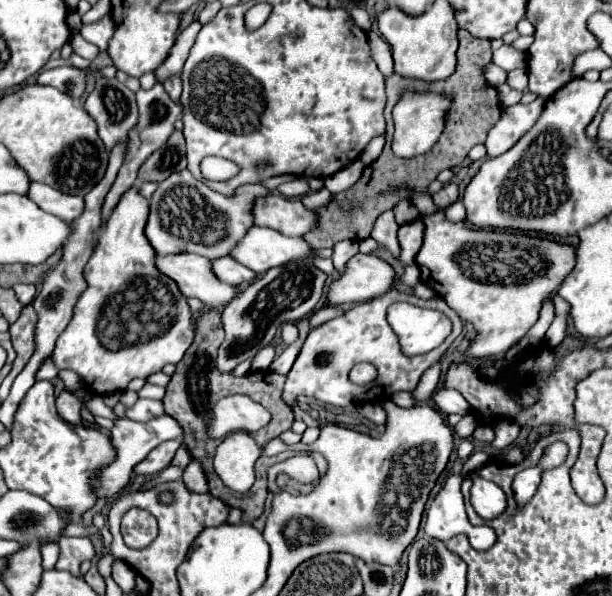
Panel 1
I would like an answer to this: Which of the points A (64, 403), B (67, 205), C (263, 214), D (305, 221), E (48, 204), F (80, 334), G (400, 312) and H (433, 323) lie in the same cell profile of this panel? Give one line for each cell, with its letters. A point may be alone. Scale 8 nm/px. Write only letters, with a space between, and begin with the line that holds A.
A
B E
C D
F
G H

